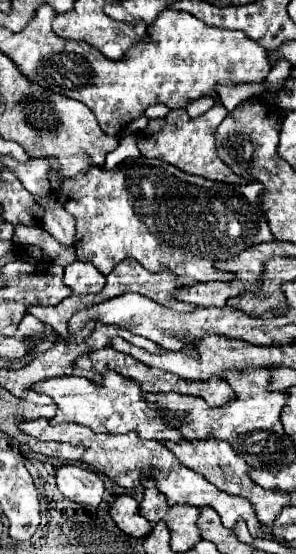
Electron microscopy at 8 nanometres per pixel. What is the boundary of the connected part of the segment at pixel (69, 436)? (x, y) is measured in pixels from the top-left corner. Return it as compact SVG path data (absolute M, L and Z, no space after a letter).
M40 418L34 422L24 422L20 424L20 430L24 430L26 434L32 434L38 440L56 440L56 442L68 442L68 444L82 444L86 446L86 452L82 456L82 462L90 464L92 468L96 468L98 472L106 474L110 480L114 480L118 486L130 488L134 492L144 492L142 486L142 478L156 478L158 480L158 488L160 492L166 494L168 504L192 504L192 506L212 506L220 518L222 524L228 530L234 530L238 520L244 520L250 528L250 534L256 538L272 538L270 532L264 532L264 526L260 524L260 520L256 518L256 510L252 508L252 502L248 502L248 498L240 498L240 496L232 496L226 494L222 490L218 490L216 486L212 486L202 474L196 474L192 470L188 470L186 466L180 466L180 462L176 462L176 456L160 442L156 440L142 440L138 438L134 432L122 434L122 436L108 436L108 434L94 434L90 428L80 426L80 424L58 424L52 426L48 420Z

